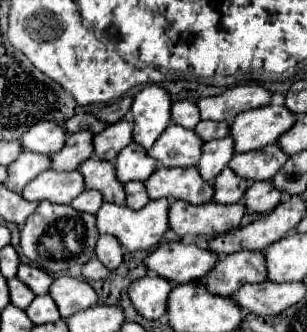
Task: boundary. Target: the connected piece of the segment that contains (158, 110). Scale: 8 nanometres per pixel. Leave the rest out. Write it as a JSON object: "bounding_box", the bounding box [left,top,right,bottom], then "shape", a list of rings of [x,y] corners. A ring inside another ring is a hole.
{"bounding_box":[131,84,171,150],"shape":[[[159,84],[145,86],[141,92],[135,94],[131,114],[135,122],[133,138],[137,144],[149,150],[153,142],[161,136],[161,132],[169,126],[169,108],[171,108],[171,96],[165,88]]]}

